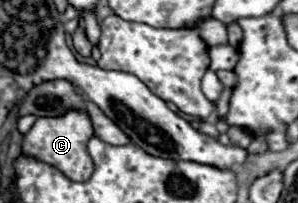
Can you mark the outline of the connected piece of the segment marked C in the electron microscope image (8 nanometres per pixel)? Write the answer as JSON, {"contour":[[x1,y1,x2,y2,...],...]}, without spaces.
{"contour":[[67,112,59,118,43,118,33,124,33,128,23,136,21,152,39,162,55,166,73,182,85,182,93,174,93,160,87,152,87,142,93,138,93,126,85,112]]}

